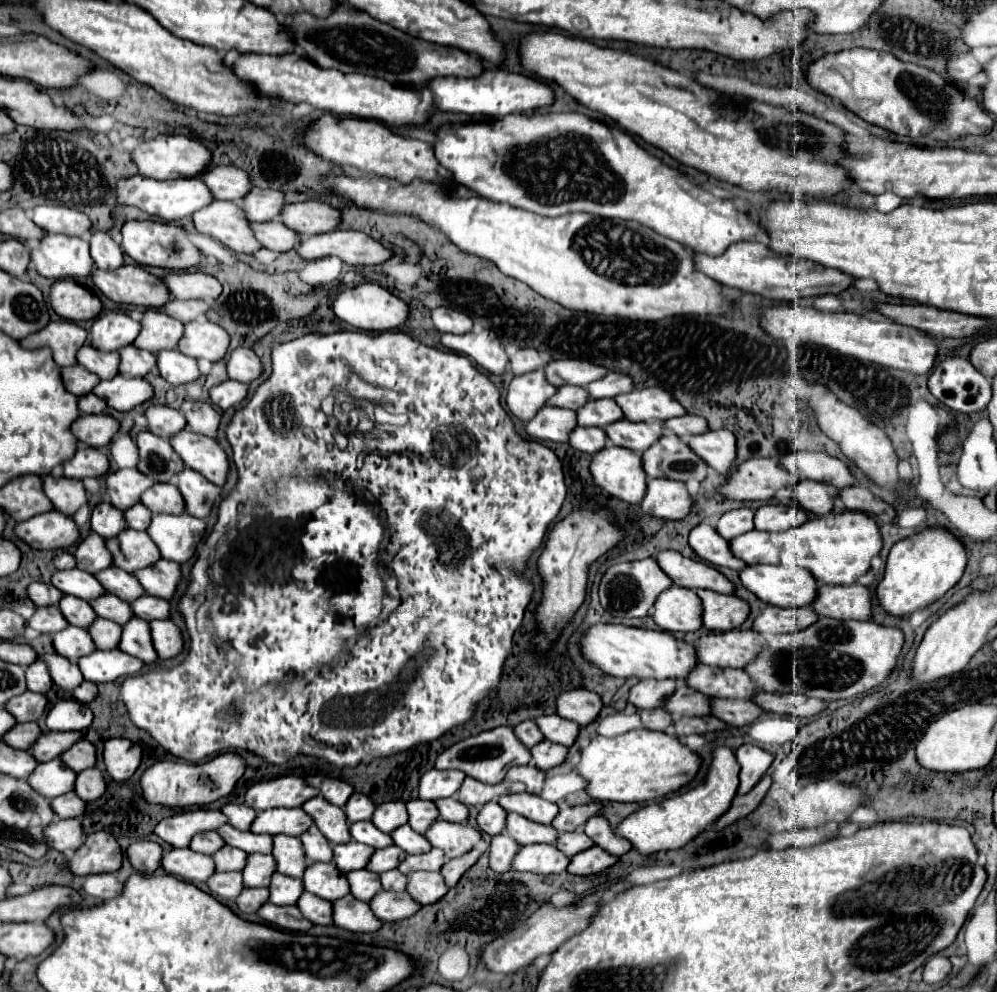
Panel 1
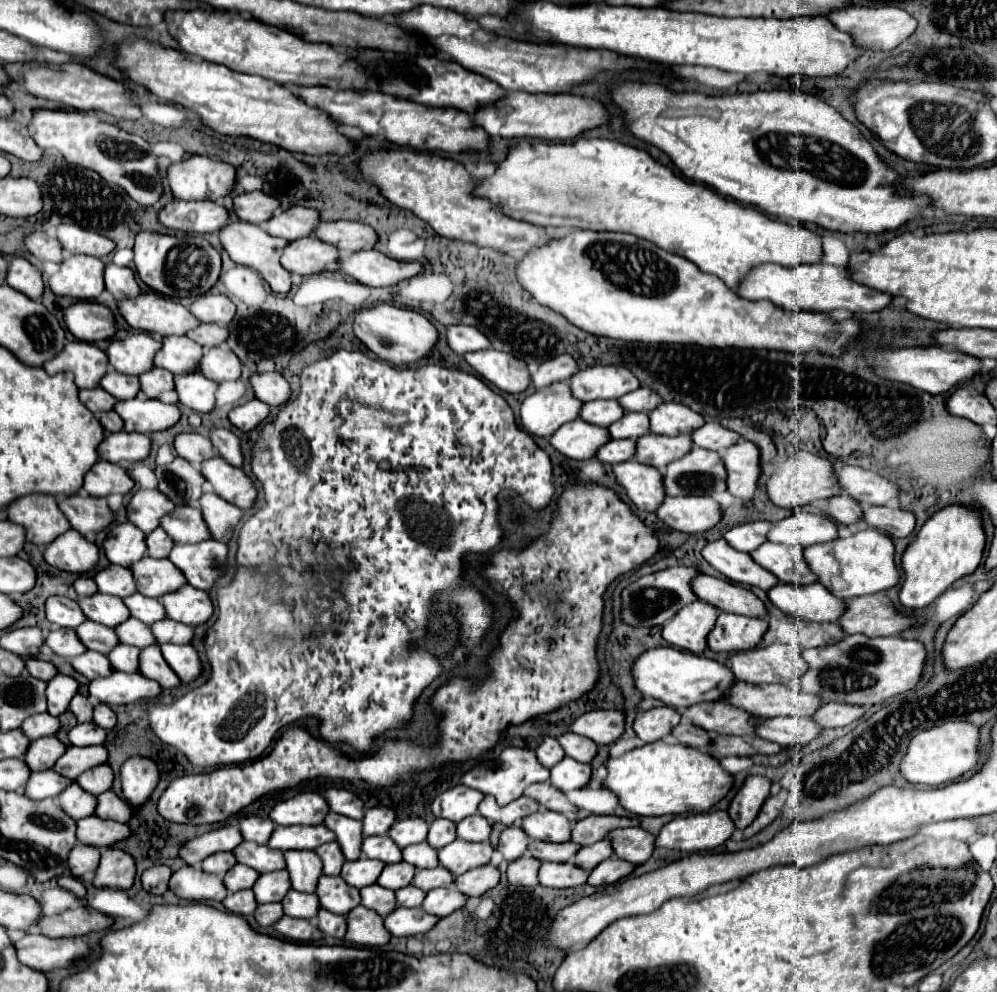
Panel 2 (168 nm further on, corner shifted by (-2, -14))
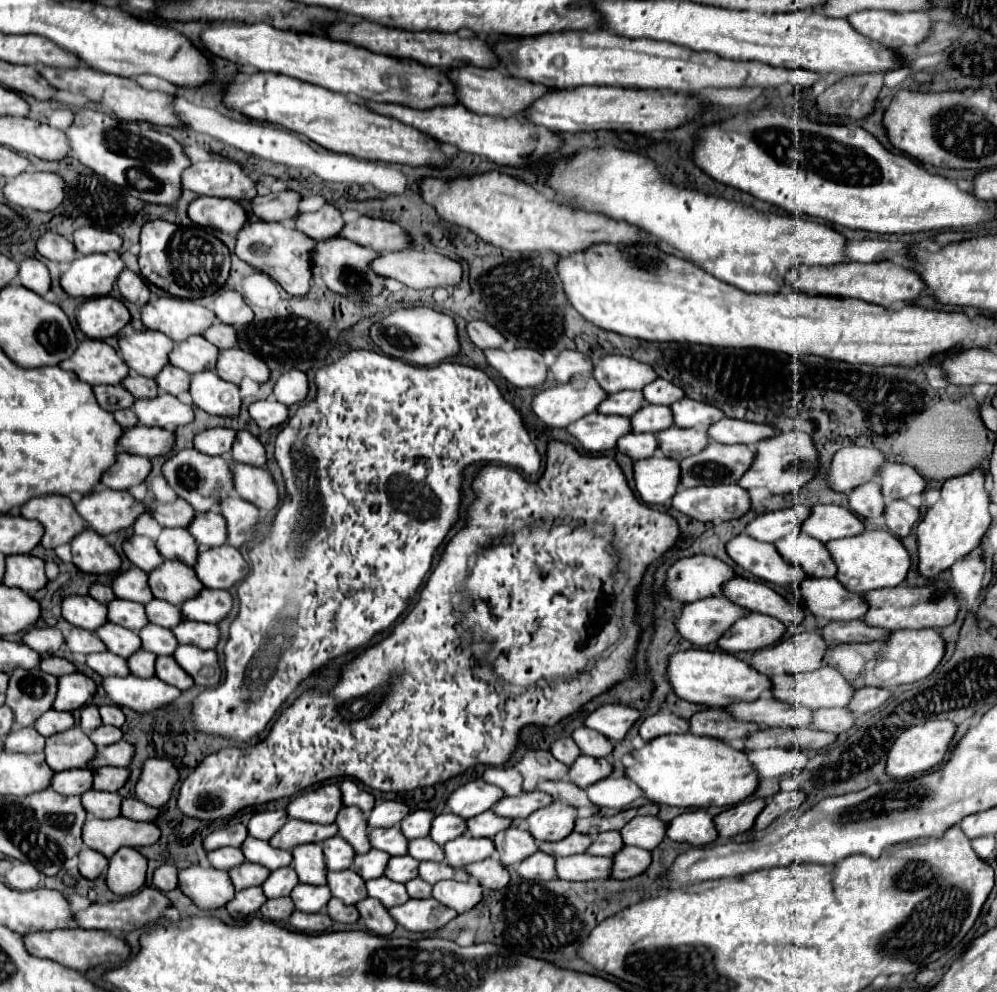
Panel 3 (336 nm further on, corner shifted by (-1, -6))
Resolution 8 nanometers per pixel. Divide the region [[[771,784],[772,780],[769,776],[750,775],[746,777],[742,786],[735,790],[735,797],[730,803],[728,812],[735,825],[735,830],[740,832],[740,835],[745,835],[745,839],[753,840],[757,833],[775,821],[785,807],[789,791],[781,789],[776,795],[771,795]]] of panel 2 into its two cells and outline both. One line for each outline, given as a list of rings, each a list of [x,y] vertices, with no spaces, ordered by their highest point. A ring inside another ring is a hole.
[[[748,776],[735,790],[735,797],[728,808],[729,815],[735,825],[735,830],[741,832],[749,827],[759,815],[766,800],[771,795],[772,780],[769,776]]]
[[[781,789],[776,795],[770,795],[762,809],[759,810],[759,815],[756,816],[756,819],[749,827],[742,830],[740,835],[745,835],[745,839],[750,838],[751,841],[763,828],[773,823],[783,811],[783,807],[785,807],[788,798],[787,795],[789,795],[787,789]]]

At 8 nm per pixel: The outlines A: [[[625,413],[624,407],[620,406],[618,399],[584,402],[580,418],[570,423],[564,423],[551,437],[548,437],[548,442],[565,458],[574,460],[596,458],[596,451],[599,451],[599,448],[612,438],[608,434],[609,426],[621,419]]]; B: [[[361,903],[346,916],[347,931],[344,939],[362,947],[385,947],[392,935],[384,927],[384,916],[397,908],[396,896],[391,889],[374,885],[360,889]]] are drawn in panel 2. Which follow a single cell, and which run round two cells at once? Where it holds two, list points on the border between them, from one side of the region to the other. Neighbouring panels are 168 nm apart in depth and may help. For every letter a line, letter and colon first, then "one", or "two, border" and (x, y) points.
A: two, border (580, 418), (594, 424), (607, 428)
B: two, border (360, 904), (376, 910), (383, 917)

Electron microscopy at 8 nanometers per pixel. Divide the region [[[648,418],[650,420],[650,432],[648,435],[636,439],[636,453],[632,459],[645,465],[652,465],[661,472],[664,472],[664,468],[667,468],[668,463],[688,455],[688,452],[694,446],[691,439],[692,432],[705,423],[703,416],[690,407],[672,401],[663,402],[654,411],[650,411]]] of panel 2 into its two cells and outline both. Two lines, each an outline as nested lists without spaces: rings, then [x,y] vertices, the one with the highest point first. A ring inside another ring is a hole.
[[[663,402],[648,414],[650,432],[658,435],[692,435],[705,419],[687,405],[676,402]]]
[[[649,432],[636,439],[636,453],[632,459],[664,472],[668,463],[688,455],[693,446],[691,435],[666,436]]]

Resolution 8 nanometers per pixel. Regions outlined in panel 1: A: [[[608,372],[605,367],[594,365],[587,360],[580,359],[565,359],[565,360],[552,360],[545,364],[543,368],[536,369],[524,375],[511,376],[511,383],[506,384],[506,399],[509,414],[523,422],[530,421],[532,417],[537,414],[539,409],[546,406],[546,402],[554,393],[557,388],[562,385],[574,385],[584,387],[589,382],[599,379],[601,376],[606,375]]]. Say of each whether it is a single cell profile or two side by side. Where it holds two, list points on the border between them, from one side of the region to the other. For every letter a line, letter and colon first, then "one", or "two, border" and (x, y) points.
A: two, border (542, 368), (544, 378), (556, 388)

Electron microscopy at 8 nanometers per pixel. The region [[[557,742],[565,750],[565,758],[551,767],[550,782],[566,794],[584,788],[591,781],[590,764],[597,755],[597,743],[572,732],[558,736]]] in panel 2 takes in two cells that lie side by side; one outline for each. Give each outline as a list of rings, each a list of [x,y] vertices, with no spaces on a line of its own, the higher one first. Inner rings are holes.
[[[572,732],[558,736],[557,742],[565,750],[566,757],[572,757],[583,764],[591,764],[598,752],[595,741]]]
[[[566,757],[550,769],[550,782],[568,793],[573,790],[582,789],[591,781],[592,767],[590,764],[579,763],[572,757]]]

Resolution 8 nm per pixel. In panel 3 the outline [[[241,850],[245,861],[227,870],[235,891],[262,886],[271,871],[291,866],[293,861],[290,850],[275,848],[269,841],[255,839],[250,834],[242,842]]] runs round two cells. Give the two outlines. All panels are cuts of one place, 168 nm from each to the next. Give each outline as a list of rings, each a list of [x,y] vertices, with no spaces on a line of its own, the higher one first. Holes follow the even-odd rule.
[[[250,834],[242,842],[241,850],[245,860],[263,865],[270,872],[276,868],[291,866],[293,861],[290,850],[275,848],[269,841],[255,839]]]
[[[248,860],[243,861],[235,867],[227,870],[231,883],[235,887],[235,891],[242,891],[242,889],[262,886],[262,883],[266,881],[270,870],[263,865],[250,862]]]

